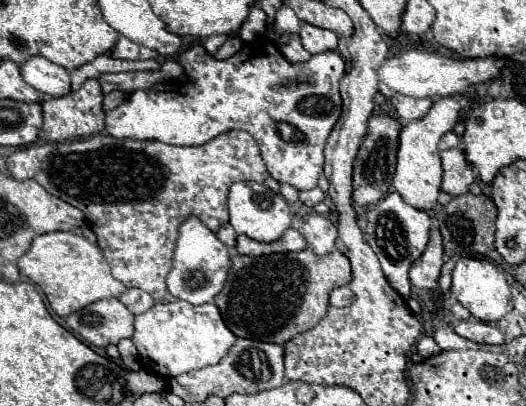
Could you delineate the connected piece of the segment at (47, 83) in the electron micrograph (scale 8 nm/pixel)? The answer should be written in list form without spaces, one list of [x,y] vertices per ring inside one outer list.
[[[44,57],[28,59],[20,69],[24,81],[40,93],[50,97],[64,97],[70,93],[70,73]]]

